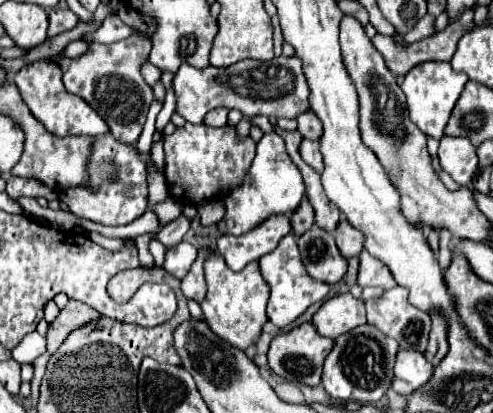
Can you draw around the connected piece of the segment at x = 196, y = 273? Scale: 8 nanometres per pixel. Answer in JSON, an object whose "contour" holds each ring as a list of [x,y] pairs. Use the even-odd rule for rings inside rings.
{"contour":[[[211,247],[199,249],[197,259],[193,261],[189,273],[183,277],[181,289],[183,289],[183,293],[185,293],[187,299],[195,299],[195,301],[199,301],[199,303],[205,299],[207,283],[205,283],[205,277],[203,277],[203,263],[205,263],[211,255],[213,255],[213,249],[211,249]]]}

